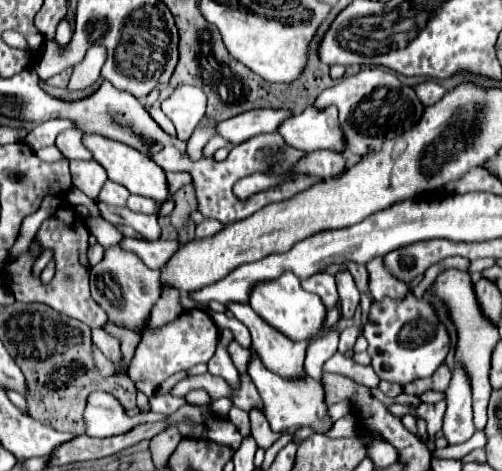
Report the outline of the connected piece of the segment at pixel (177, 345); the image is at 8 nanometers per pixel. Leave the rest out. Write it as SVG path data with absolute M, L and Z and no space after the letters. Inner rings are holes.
M201 309L183 311L173 323L167 323L165 327L143 335L129 367L129 379L133 381L137 391L151 397L153 391L171 375L188 370L197 363L207 363L213 357L217 343L219 343L219 327L205 311Z

